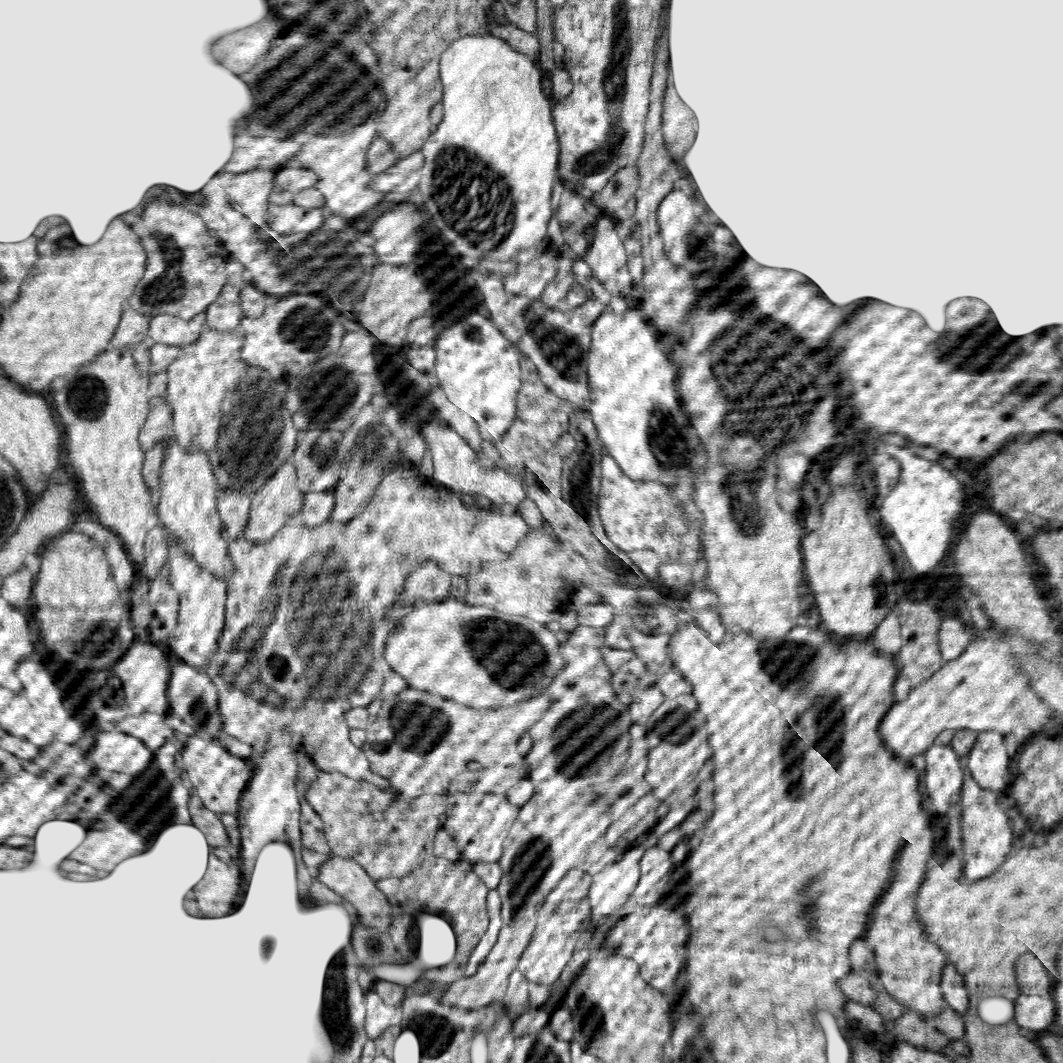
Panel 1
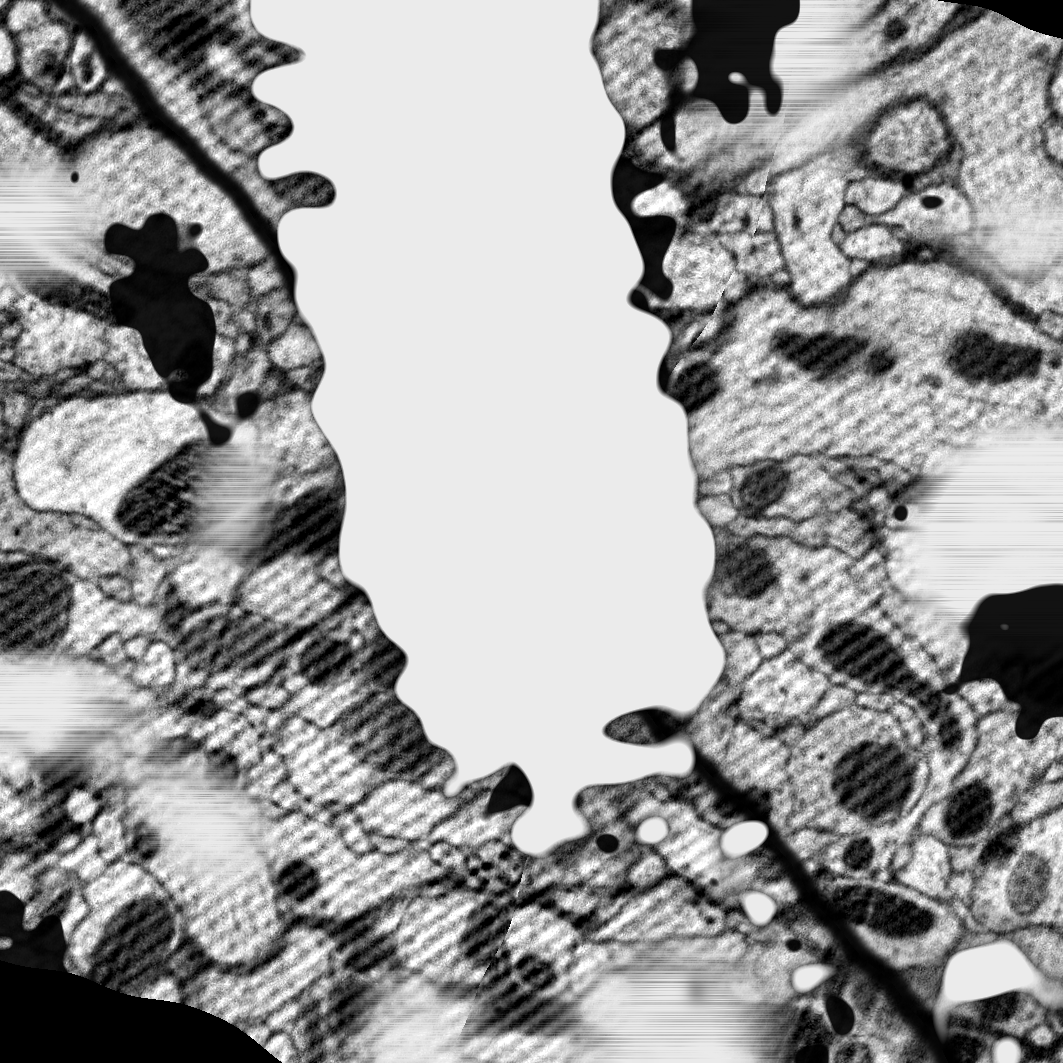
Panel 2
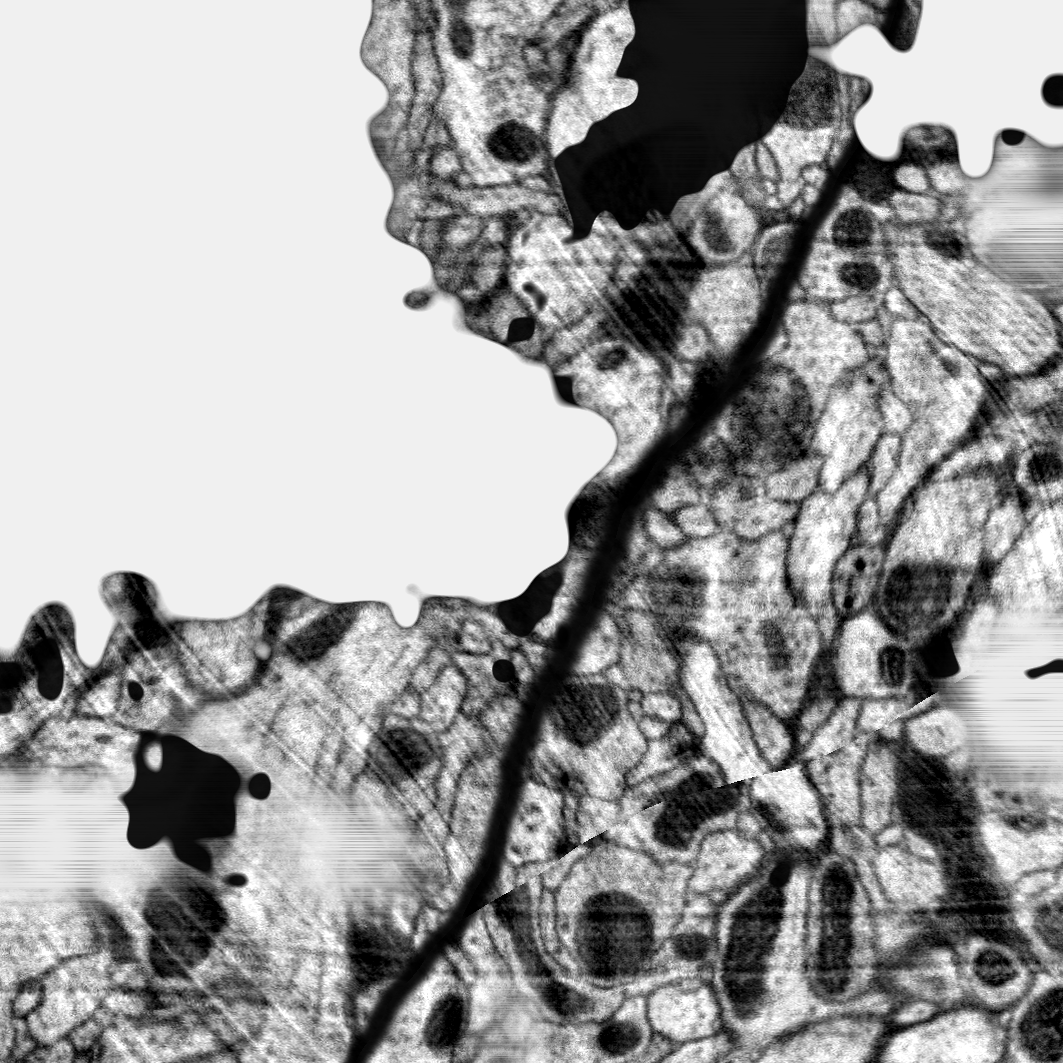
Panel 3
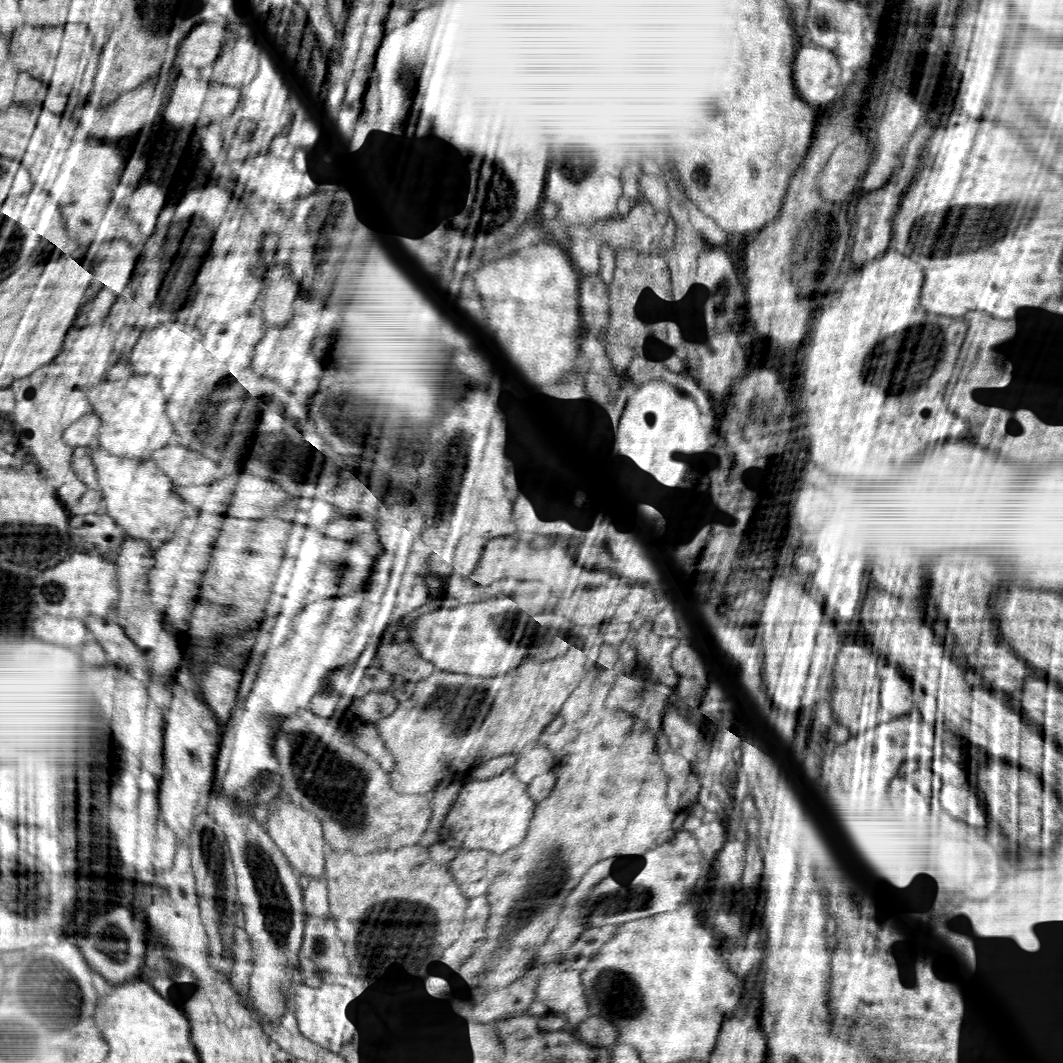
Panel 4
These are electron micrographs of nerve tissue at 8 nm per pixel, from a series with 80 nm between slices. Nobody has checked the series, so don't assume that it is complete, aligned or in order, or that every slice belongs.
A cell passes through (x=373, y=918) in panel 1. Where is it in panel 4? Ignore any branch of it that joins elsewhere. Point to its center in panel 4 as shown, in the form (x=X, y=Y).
(x=294, y=829)

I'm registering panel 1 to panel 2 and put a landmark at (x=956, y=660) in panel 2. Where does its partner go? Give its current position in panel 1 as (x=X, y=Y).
(x=538, y=959)

